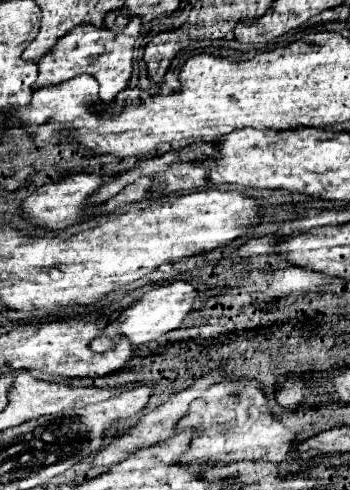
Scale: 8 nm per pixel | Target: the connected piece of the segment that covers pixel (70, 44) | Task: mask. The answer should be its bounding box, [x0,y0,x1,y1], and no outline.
[34,18,142,108]

